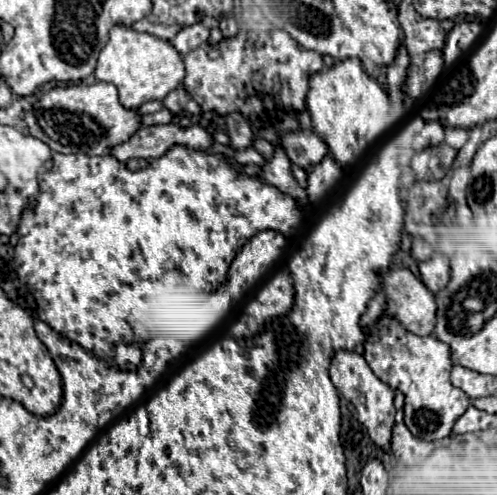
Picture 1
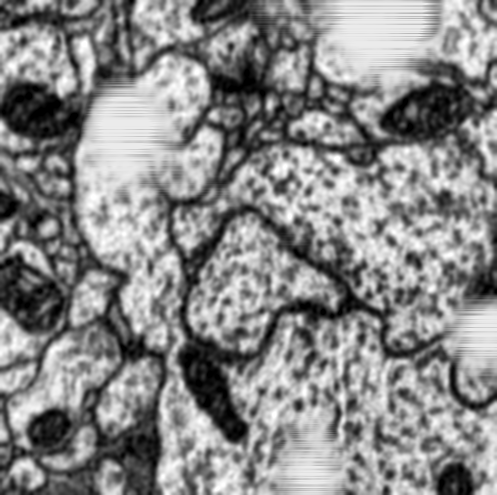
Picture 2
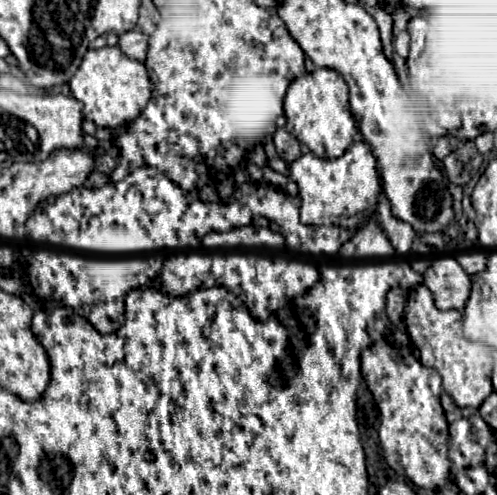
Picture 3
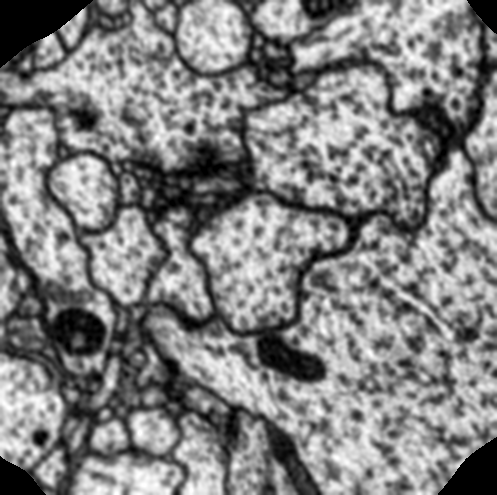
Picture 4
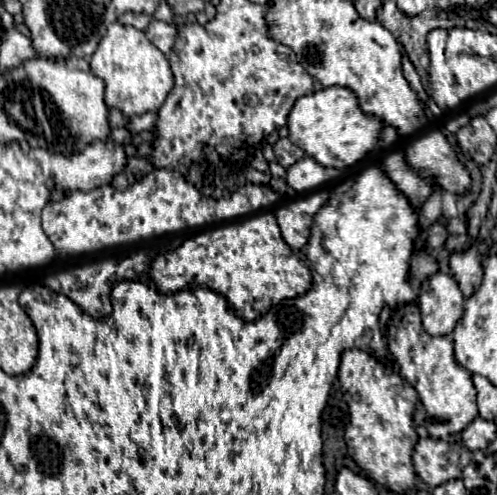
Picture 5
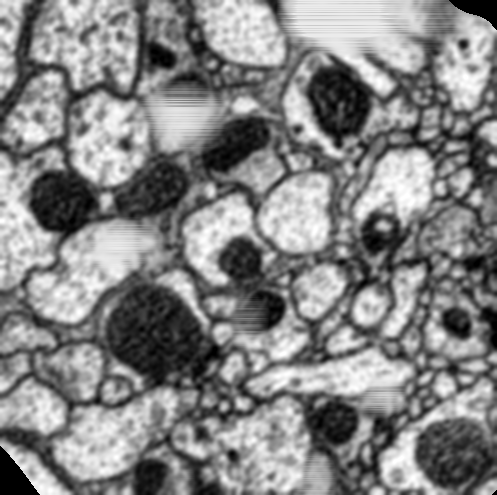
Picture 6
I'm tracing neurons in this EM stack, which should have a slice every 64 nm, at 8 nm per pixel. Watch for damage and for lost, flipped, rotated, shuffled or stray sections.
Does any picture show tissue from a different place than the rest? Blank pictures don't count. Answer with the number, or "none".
6

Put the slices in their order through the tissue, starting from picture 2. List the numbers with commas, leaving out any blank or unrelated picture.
2, 1, 5, 3, 4

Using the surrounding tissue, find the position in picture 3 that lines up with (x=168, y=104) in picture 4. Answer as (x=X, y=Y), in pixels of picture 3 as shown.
(x=193, y=108)

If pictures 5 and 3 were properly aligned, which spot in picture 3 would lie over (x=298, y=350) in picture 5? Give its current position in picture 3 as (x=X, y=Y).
(x=315, y=352)

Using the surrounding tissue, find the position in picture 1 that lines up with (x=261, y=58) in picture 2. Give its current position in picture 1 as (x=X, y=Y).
(x=245, y=67)

